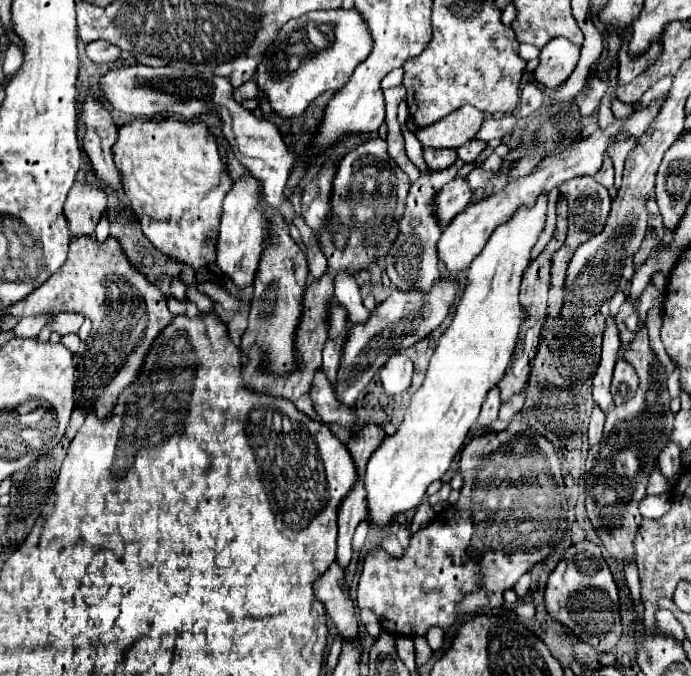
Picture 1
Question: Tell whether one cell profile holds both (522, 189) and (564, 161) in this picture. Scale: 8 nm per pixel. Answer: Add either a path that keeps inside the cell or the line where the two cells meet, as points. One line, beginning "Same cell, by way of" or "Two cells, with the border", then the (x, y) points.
Same cell, by way of (543, 175)

